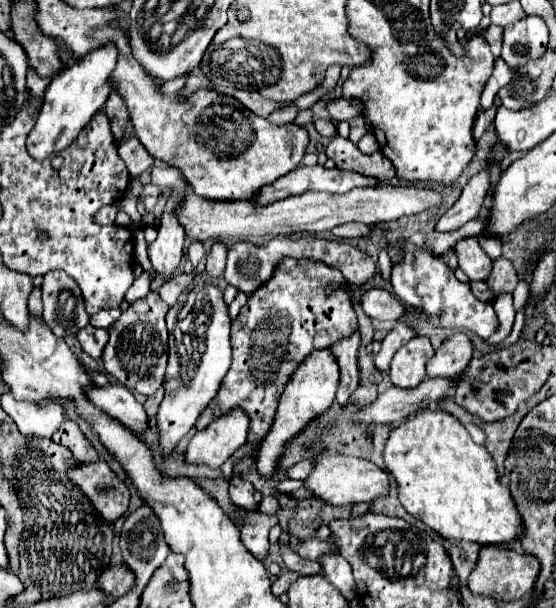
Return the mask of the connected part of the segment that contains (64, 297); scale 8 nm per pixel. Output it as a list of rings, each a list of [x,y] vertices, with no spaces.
[[[51,271],[43,277],[43,319],[51,331],[63,339],[75,337],[89,323],[83,297],[75,279],[67,273]]]

